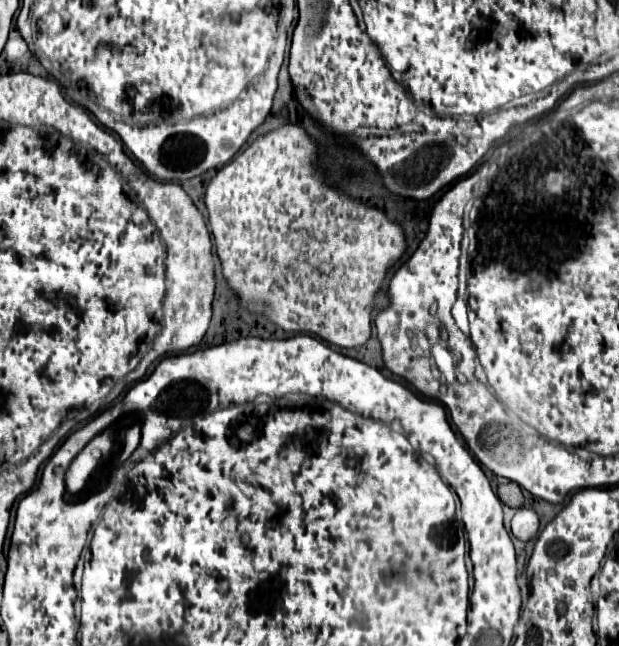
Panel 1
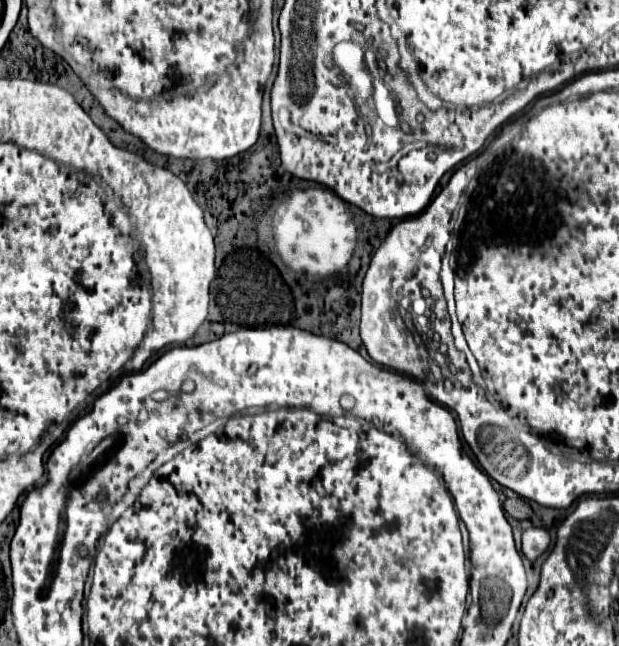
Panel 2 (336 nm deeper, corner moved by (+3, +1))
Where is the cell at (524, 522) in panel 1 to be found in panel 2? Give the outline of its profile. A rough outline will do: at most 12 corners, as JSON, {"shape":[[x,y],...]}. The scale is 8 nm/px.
{"shape":[[542,527],[522,533],[522,553],[536,561],[550,545]]}

